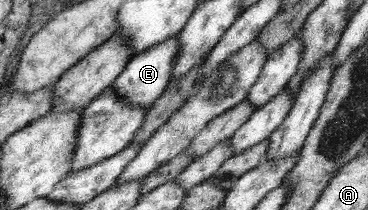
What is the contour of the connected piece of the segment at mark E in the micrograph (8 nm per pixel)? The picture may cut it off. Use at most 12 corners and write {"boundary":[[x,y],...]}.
{"boundary":[[179,38],[132,56],[111,85],[149,108],[169,85]]}

